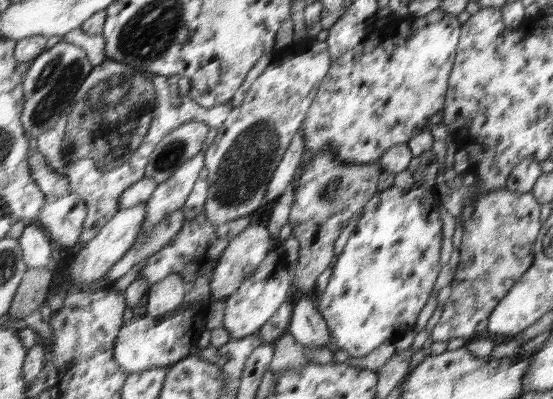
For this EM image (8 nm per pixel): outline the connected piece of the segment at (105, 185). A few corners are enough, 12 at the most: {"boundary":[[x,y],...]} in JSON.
{"boundary":[[107,59],[37,138],[90,213],[91,243],[171,132],[231,102]]}

